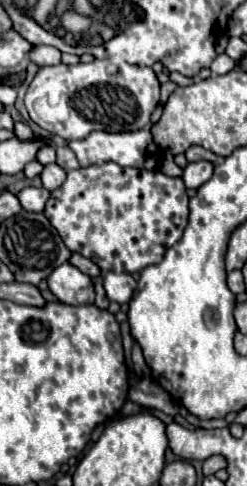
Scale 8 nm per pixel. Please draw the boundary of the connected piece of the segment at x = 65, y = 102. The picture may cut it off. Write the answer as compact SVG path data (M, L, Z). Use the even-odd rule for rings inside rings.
M101 60L77 66L45 66L39 68L25 94L29 118L63 140L83 140L95 130L129 132L149 126L149 118L159 104L159 80L151 68L139 68L123 62L123 66L103 66Z

